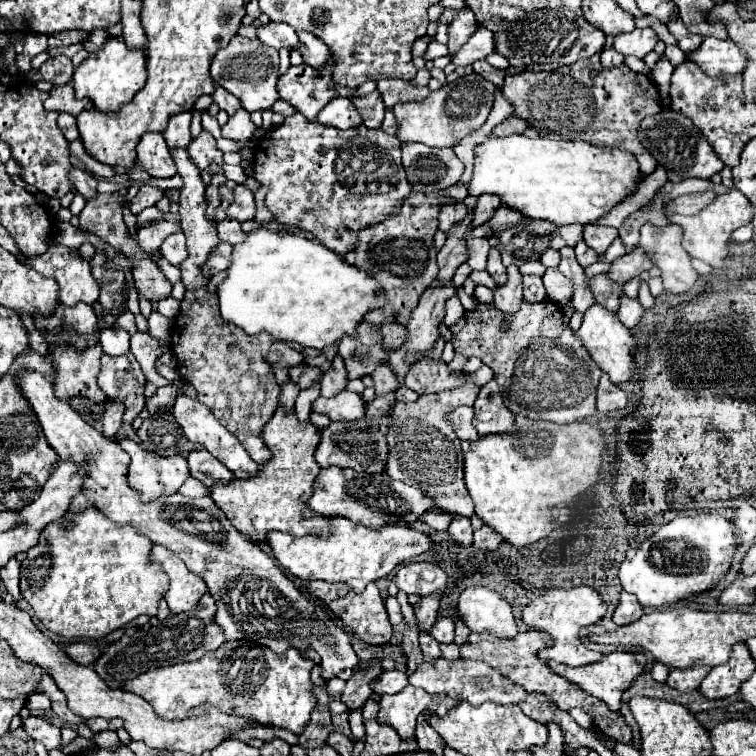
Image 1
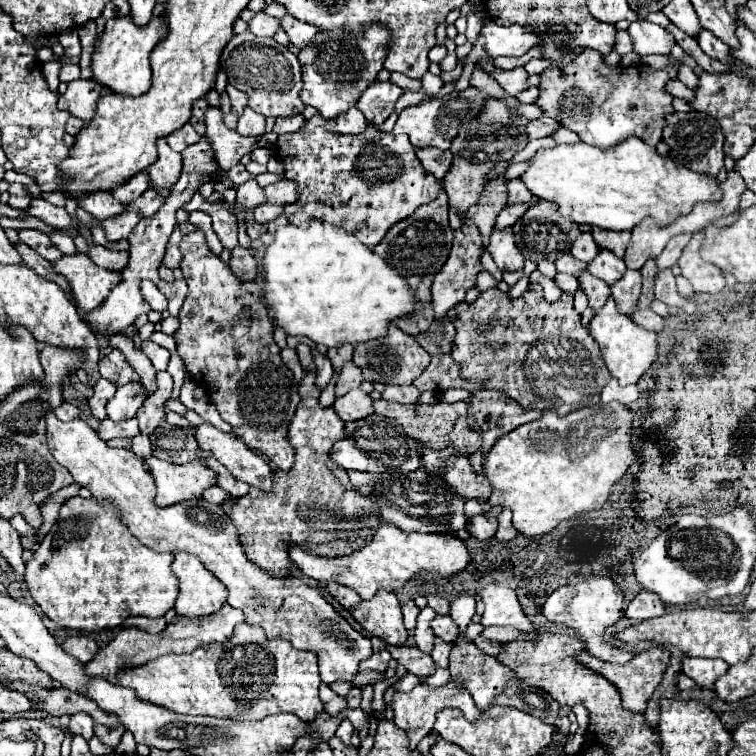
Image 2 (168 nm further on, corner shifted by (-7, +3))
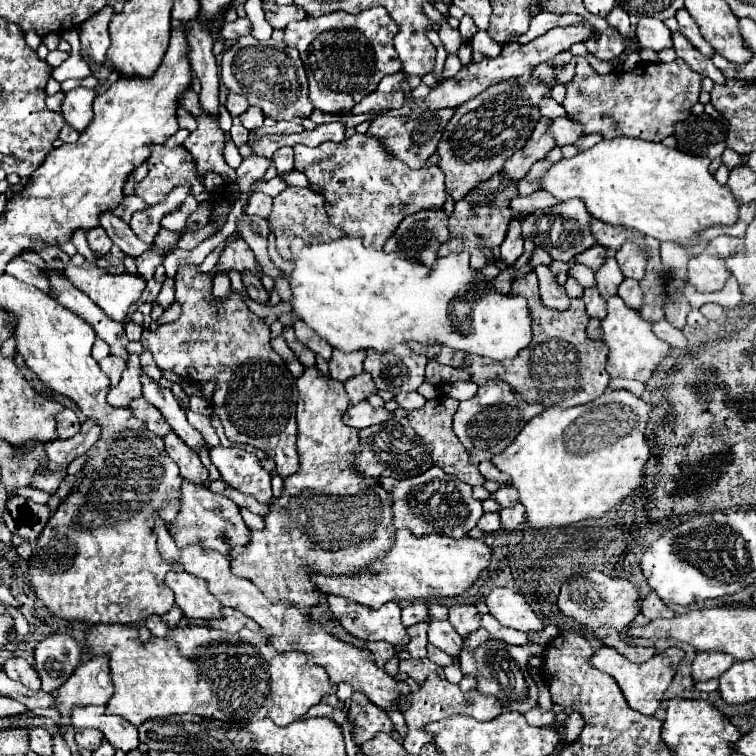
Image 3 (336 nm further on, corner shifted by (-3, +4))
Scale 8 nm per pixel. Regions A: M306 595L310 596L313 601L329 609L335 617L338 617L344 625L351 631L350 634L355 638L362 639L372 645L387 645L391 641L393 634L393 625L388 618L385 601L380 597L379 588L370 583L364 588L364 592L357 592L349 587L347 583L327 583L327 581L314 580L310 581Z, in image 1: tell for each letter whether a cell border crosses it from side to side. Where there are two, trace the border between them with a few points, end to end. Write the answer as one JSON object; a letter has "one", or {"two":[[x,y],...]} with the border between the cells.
{"A":"one"}

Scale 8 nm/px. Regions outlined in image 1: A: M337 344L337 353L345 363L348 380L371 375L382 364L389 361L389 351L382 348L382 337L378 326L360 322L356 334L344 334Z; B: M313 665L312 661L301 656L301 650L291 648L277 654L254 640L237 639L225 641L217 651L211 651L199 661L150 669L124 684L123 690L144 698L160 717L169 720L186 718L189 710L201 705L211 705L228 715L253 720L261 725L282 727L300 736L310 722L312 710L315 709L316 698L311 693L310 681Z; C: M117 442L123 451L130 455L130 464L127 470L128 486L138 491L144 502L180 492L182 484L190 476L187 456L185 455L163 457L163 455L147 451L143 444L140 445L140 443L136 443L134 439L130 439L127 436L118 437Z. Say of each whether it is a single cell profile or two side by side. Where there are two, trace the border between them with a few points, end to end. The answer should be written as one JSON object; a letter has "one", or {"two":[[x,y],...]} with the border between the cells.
{"A":"one","B":"one","C":"one"}

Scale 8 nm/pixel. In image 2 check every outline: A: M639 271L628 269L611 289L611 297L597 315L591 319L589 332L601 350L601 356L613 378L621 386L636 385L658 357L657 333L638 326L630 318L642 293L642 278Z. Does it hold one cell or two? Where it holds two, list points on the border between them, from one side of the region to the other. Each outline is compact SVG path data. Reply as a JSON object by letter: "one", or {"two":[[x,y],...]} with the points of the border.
{"A":{"two":[[611,297],[614,299],[616,307],[630,316]]}}

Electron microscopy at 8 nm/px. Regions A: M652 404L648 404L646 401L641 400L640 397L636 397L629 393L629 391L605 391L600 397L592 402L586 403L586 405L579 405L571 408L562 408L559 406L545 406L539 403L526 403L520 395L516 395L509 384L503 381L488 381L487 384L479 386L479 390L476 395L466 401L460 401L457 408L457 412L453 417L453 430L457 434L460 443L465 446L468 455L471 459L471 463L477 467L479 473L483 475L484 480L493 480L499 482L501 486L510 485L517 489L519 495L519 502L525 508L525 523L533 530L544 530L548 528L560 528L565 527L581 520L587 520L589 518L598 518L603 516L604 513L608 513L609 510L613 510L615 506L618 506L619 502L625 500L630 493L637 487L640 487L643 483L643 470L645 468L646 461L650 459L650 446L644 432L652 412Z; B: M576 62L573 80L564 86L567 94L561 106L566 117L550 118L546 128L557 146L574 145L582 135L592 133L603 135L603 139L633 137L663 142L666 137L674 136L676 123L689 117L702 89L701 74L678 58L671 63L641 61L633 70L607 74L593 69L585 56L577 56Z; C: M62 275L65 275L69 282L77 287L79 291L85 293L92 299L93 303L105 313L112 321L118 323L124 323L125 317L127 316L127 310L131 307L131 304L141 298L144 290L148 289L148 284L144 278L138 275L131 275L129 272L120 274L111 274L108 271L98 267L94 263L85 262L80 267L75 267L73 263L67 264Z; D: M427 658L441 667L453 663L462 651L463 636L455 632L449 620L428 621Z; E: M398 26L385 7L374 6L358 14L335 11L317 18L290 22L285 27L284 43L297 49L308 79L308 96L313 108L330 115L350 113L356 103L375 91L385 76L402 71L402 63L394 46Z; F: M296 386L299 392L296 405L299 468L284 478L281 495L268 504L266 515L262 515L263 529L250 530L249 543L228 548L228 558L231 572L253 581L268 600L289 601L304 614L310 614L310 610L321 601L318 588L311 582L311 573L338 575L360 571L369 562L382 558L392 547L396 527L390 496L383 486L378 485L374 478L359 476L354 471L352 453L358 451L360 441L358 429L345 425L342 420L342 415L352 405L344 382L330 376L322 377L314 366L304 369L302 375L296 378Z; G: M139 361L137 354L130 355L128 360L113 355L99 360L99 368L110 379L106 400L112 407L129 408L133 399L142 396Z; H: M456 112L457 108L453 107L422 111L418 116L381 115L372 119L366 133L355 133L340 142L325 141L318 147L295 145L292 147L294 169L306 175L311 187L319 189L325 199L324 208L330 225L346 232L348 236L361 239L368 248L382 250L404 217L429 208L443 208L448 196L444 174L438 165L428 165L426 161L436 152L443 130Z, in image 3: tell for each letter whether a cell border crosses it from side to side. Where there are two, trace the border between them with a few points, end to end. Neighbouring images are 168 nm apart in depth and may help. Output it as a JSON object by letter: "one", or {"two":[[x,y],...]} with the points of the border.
{"A":{"two":[[546,408],[533,416],[504,449],[491,457],[492,463],[506,476],[509,484]]},"B":{"two":[[566,115],[581,128],[582,134]]},"C":"one","D":{"two":[[428,643],[431,642],[454,657]]},"E":"one","F":"one","G":{"two":[[126,360],[126,366],[118,383],[110,386]]},"H":{"two":[[366,133],[376,136],[398,158],[410,166],[420,167],[425,164]]}}

